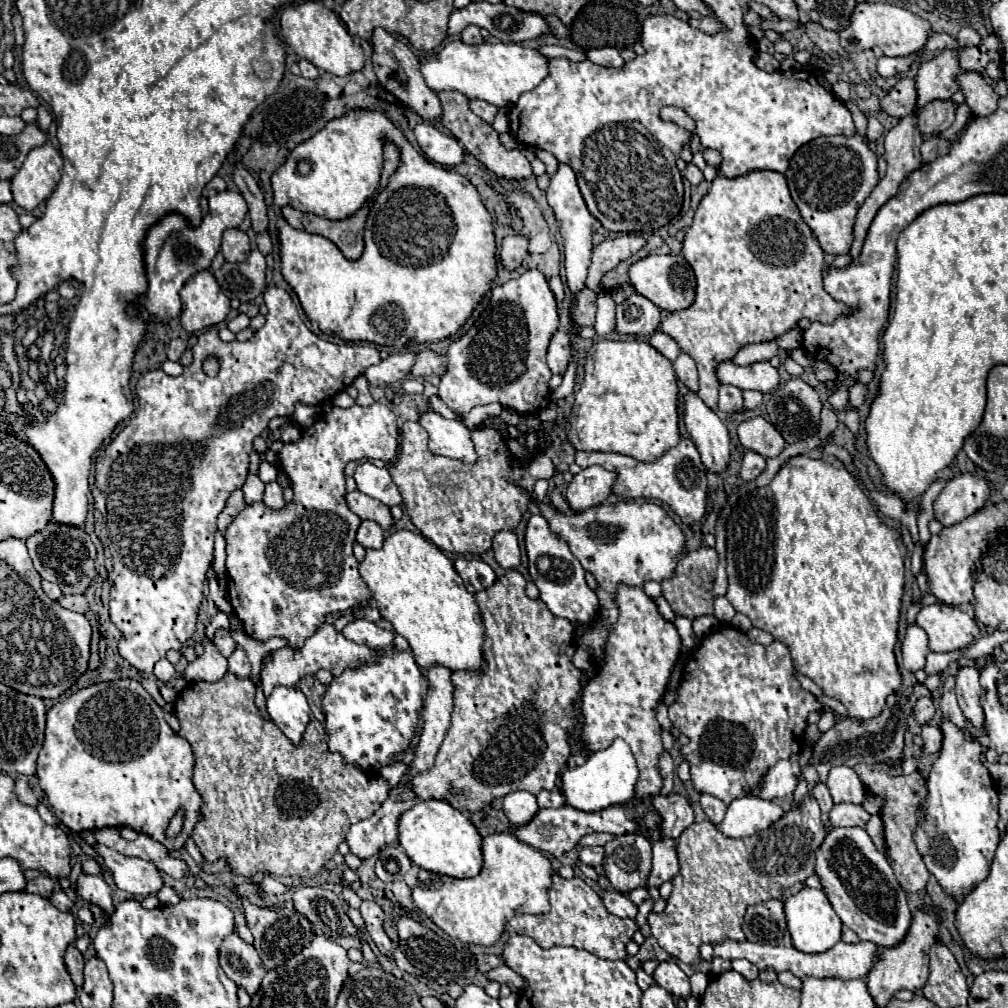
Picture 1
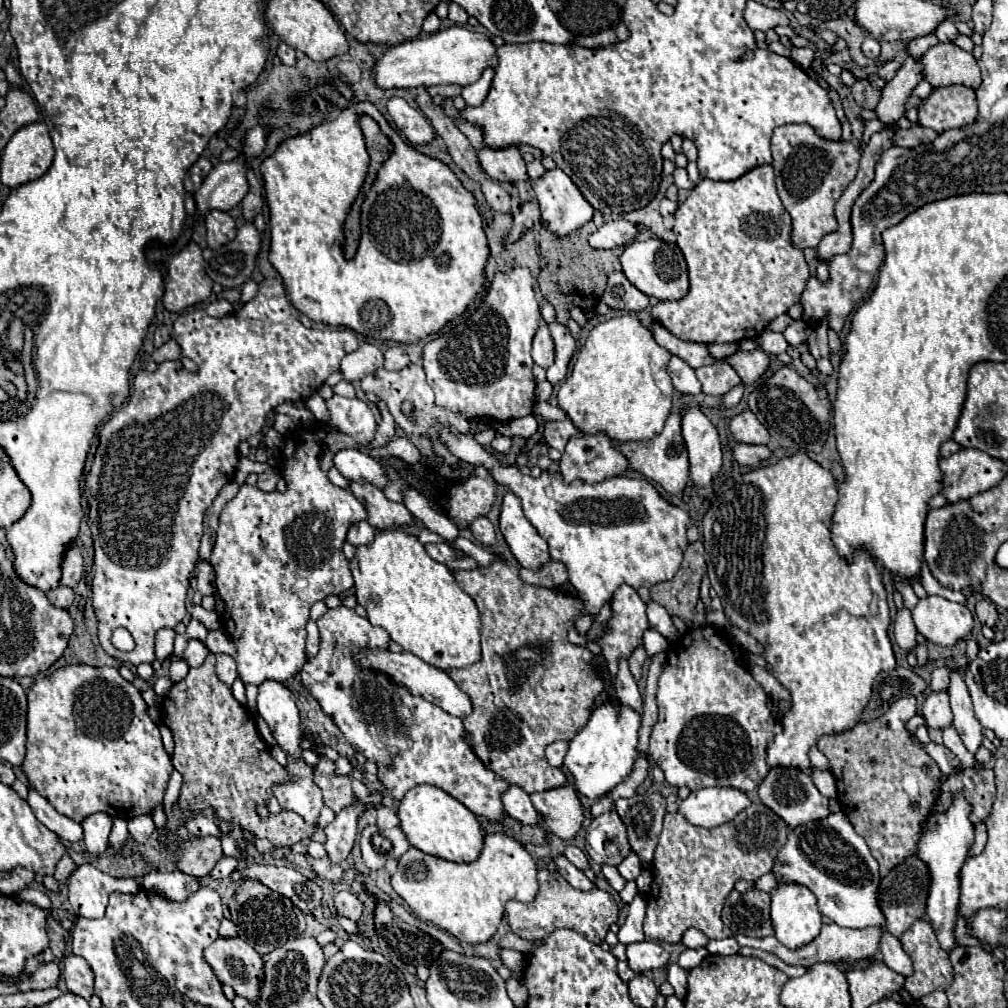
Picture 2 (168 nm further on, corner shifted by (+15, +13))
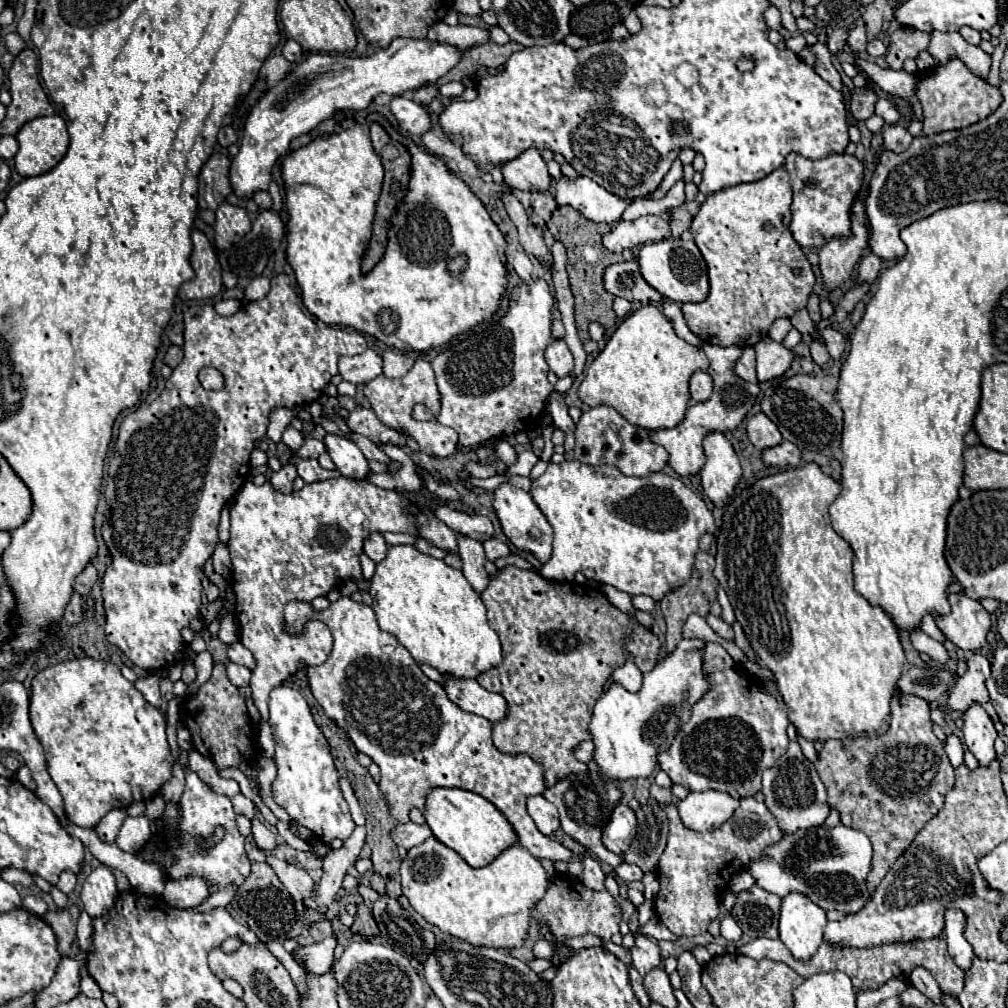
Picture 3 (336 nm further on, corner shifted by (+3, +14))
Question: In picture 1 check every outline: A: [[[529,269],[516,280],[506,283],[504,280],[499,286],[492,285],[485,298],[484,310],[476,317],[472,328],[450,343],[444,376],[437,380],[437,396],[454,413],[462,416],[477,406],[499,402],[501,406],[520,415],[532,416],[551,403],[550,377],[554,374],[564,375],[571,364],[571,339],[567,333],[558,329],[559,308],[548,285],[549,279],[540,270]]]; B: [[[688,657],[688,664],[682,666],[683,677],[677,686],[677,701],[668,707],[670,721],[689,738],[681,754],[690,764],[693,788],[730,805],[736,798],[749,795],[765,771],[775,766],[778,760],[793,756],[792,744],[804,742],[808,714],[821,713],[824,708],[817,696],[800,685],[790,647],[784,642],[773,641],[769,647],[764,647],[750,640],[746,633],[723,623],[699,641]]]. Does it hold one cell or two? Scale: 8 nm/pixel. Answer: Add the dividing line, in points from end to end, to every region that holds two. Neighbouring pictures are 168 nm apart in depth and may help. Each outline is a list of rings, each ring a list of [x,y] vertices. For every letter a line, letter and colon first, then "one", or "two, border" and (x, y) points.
A: two, border (558, 331), (551, 336), (546, 349), (547, 367), (552, 374)
B: one

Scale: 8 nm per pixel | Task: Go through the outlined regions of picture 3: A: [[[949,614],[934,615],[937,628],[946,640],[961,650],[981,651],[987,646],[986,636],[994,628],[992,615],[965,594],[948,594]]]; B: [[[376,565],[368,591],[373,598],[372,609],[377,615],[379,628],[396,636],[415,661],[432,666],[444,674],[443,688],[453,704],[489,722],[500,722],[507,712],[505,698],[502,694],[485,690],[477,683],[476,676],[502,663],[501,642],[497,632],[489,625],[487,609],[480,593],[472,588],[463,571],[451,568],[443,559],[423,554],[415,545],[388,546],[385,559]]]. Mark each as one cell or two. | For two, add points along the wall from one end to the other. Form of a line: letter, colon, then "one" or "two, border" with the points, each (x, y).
A: one
B: two, border (444, 675), (448, 673), (457, 677), (475, 678)

